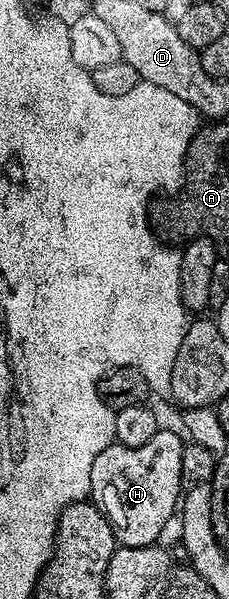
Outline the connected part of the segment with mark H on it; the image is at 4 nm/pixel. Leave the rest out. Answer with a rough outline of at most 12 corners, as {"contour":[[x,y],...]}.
{"contour":[[183,434],[110,443],[90,497],[119,546],[155,544],[184,489]]}

